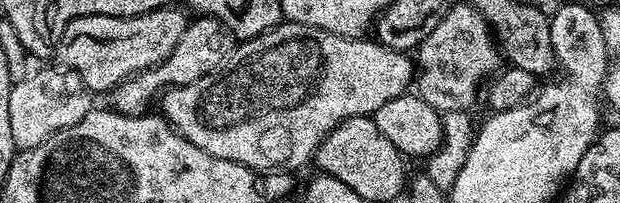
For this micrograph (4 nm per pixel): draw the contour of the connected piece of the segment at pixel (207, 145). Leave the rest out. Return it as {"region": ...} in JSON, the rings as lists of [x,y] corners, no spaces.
{"region":[[[283,21],[278,24],[276,27],[271,27],[269,31],[266,31],[263,35],[255,35],[253,39],[247,39],[245,41],[239,42],[237,44],[238,48],[231,50],[229,54],[227,54],[222,66],[217,67],[215,71],[212,73],[208,73],[207,75],[201,75],[200,78],[195,81],[195,83],[189,83],[188,85],[184,85],[183,87],[172,87],[169,88],[161,96],[162,99],[162,108],[160,108],[161,114],[164,116],[167,123],[170,124],[174,130],[179,131],[181,135],[183,135],[188,141],[192,141],[192,145],[196,145],[200,149],[204,149],[204,153],[212,153],[212,157],[220,157],[221,159],[227,159],[228,161],[236,161],[240,165],[244,165],[245,167],[253,167],[255,171],[259,173],[274,173],[279,169],[290,169],[286,167],[302,167],[306,162],[313,160],[315,158],[316,152],[318,150],[318,146],[322,144],[322,140],[326,138],[326,134],[331,131],[338,123],[343,123],[345,119],[348,117],[352,117],[353,115],[368,115],[373,116],[374,111],[376,109],[380,109],[380,105],[384,105],[384,101],[392,101],[396,97],[400,97],[401,95],[407,94],[411,90],[412,84],[416,79],[416,63],[413,58],[405,51],[397,51],[396,49],[392,49],[391,47],[385,47],[383,43],[379,43],[370,37],[351,37],[349,35],[333,35],[332,33],[328,33],[324,29],[320,29],[319,27],[309,27],[308,25],[304,25],[303,23],[291,23],[289,21]]]}

